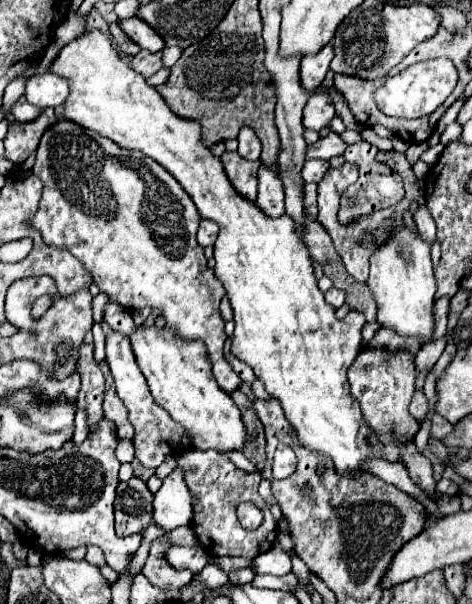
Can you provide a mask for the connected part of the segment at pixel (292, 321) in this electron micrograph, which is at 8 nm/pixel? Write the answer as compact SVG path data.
M97 30L85 32L63 46L51 66L51 72L63 74L71 84L71 94L65 102L65 118L99 132L123 148L139 150L157 160L185 188L201 218L211 218L219 224L219 236L215 242L215 276L223 282L235 312L231 352L253 368L255 376L265 384L269 394L281 400L285 418L295 428L299 442L307 450L329 456L335 464L335 472L341 476L361 474L363 458L371 458L371 442L379 442L375 432L367 426L359 402L351 398L347 382L347 370L361 350L361 326L365 324L365 316L349 312L343 320L335 318L335 310L323 300L323 294L317 288L309 250L295 240L293 220L287 214L271 218L255 202L243 198L225 176L221 158L203 144L199 120L173 114L157 88L149 86L141 74L127 66L105 34Z

